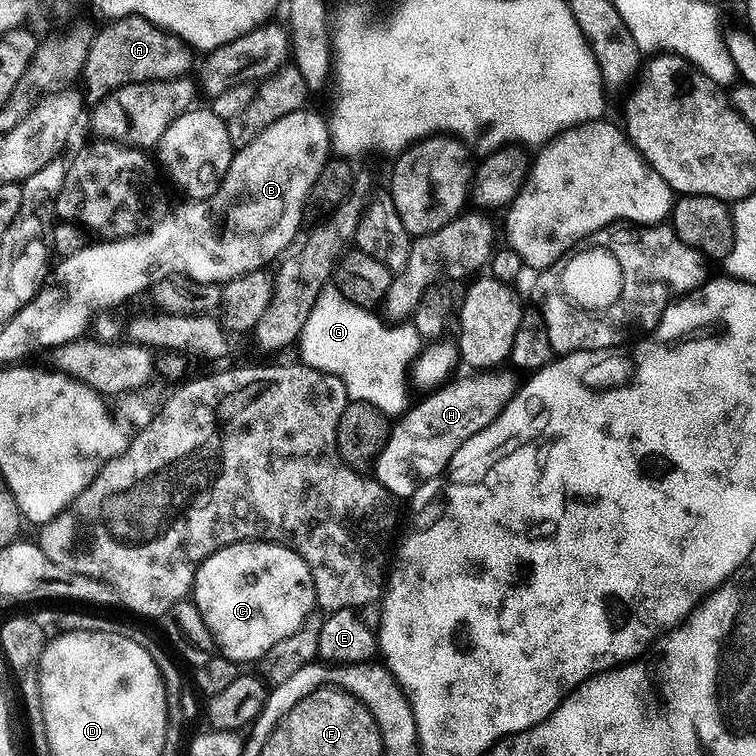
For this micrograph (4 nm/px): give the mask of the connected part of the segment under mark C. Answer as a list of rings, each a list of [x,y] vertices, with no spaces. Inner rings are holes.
[[[240,540],[207,556],[196,571],[190,599],[198,606],[198,614],[202,614],[202,622],[206,622],[219,655],[241,666],[262,659],[270,646],[294,634],[294,630],[298,630],[316,608],[316,591],[306,562],[293,548],[273,544],[271,540]]]

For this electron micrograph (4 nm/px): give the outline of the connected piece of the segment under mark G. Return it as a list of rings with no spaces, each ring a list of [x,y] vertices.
[[[324,287],[314,302],[314,310],[310,310],[310,318],[306,318],[306,326],[300,331],[299,359],[311,368],[337,376],[346,386],[349,401],[369,404],[385,416],[396,418],[410,407],[408,378],[410,382],[410,369],[422,351],[422,341],[412,323],[393,326],[376,314],[350,302],[339,288]]]

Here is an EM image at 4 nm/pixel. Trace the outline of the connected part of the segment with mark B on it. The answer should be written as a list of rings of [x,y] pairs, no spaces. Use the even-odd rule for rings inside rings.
[[[305,106],[286,114],[262,130],[246,147],[235,149],[229,169],[212,197],[189,199],[146,230],[146,282],[155,284],[158,280],[187,277],[200,284],[223,286],[242,274],[263,269],[267,260],[275,261],[293,247],[292,239],[300,223],[306,220],[310,190],[330,159],[327,119],[310,108]]]

